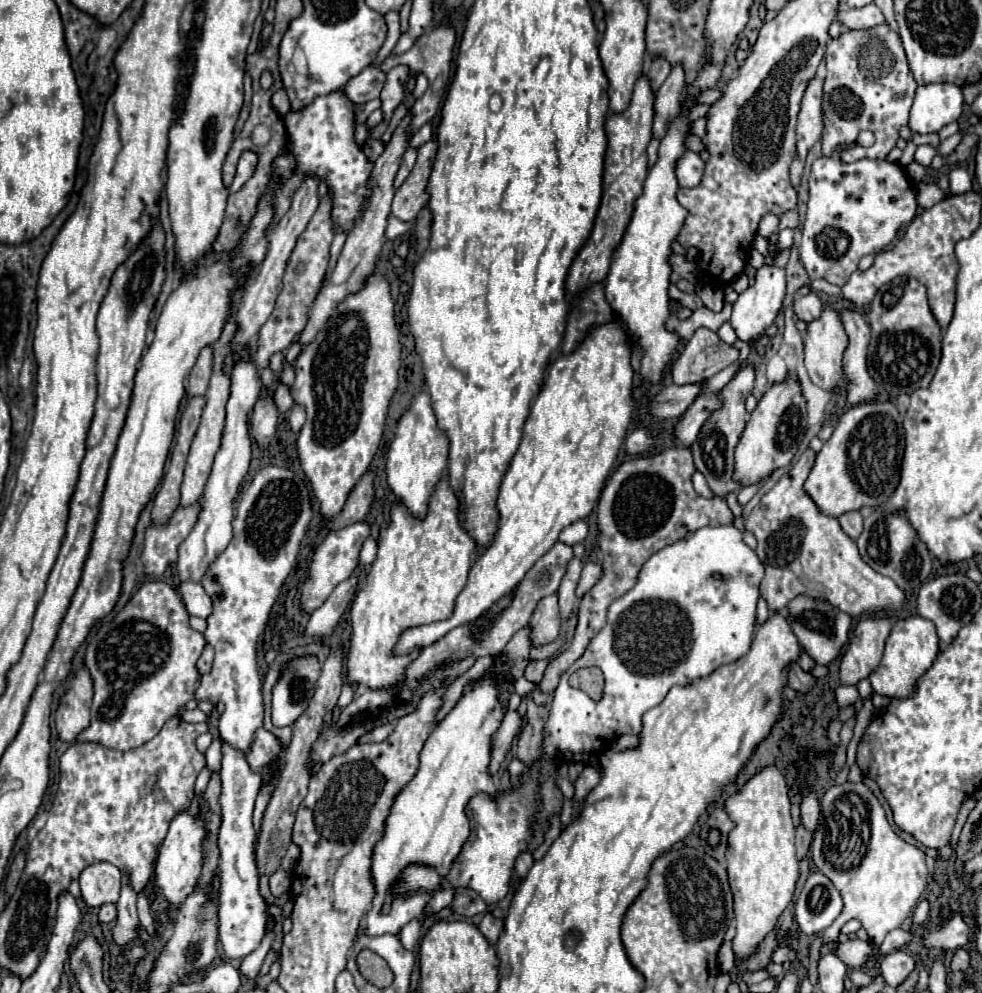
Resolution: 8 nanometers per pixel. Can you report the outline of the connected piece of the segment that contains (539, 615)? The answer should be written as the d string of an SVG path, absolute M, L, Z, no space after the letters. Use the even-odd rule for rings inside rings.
M557 594L541 598L541 602L537 604L527 624L531 630L531 646L541 648L553 642L559 634L559 624L561 624L561 616L559 616L559 606L557 606Z

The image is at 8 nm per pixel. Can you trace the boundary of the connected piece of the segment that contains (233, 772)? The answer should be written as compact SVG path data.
M221 742L223 766L221 766L221 810L223 822L219 830L219 850L221 850L221 890L219 890L219 942L229 958L243 958L253 952L265 936L267 928L267 904L259 896L259 876L255 868L253 844L255 828L251 822L255 796L261 788L261 774L253 772L247 764L241 750L231 748L227 742Z

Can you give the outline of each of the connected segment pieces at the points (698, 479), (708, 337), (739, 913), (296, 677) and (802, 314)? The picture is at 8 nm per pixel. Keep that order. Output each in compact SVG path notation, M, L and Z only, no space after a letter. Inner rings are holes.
M695 472L695 476L693 476L693 486L695 486L697 494L699 494L699 496L703 496L703 498L713 498L713 496L715 496L715 494L711 492L711 488L709 488L709 484L707 484L705 476L703 476L703 474L699 474L699 472Z
M699 328L687 342L683 354L673 364L675 384L697 384L723 368L731 366L739 358L739 350L725 344L709 328Z
M767 766L761 772L757 772L753 778L749 778L739 792L729 796L725 800L725 812L735 822L735 828L729 832L729 844L725 852L727 860L727 874L731 892L735 898L735 922L737 922L737 934L733 938L733 952L737 958L745 960L749 958L757 944L775 928L777 918L783 914L787 904L793 898L795 884L799 878L799 860L795 854L795 826L789 812L789 794L787 784L779 768Z
M295 658L283 666L283 676L273 688L273 726L293 726L313 698L317 674L321 666L317 658Z
M809 292L807 296L799 296L793 300L793 310L797 318L805 322L811 322L813 318L817 318L817 314L821 314L821 306L823 306L823 300L815 292Z

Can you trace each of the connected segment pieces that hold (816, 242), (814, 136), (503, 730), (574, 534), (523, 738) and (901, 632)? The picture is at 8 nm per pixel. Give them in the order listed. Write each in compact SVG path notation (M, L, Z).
M817 158L809 174L809 208L803 222L801 262L809 278L823 278L843 286L865 254L881 252L897 230L917 214L915 190L903 168L887 160L859 160L843 164L839 158Z
M813 76L807 84L807 90L801 98L801 110L797 116L797 156L791 164L791 184L795 188L795 178L801 178L807 150L813 148L821 140L823 122L821 122L821 96L823 96L823 80Z
M507 712L501 726L497 728L497 732L493 734L493 742L491 742L491 762L489 762L489 774L495 776L499 772L499 764L503 762L511 740L515 738L515 734L521 728L521 716L517 712Z
M579 520L579 522L571 524L571 526L567 526L565 530L561 530L559 540L561 540L563 544L573 546L573 544L577 544L577 542L583 542L585 536L587 536L587 524L585 524L583 520Z
M529 700L525 724L517 738L517 756L525 762L525 766L531 766L541 758L541 742L543 742L543 726L547 718L547 704L539 706L533 700Z
M909 616L897 620L885 642L885 652L879 666L869 674L873 690L881 696L905 698L905 694L913 690L913 682L917 682L917 678L921 678L925 670L929 670L933 658L937 658L937 650L939 650L939 638L933 622L921 616Z

